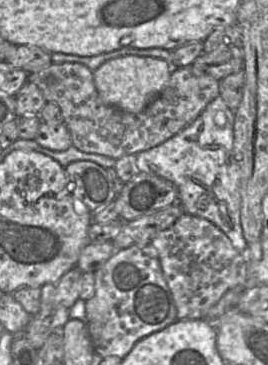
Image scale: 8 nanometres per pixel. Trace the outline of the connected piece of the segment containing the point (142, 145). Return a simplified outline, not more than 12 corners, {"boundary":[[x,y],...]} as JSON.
{"boundary":[[174,68],[145,110],[105,104],[93,72],[30,73],[59,106],[72,145],[115,160],[167,141],[220,95],[220,81]]}

